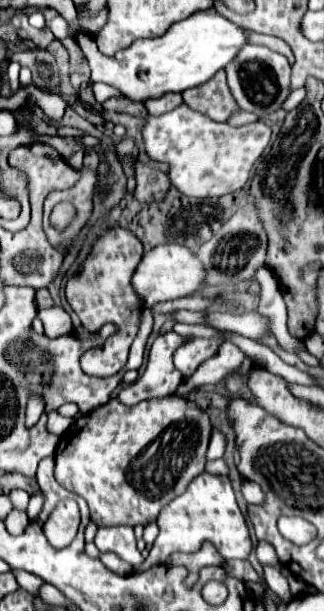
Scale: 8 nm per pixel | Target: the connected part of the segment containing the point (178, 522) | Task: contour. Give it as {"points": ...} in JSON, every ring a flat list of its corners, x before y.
{"points":[[211,473,197,475,189,483,183,495,179,495,177,499,173,499,173,503,161,509,157,517,157,525,159,525,159,535,153,543,153,549,149,551,149,557,145,559,145,563,133,569,133,573,143,573,155,565,167,563,169,555,175,551,195,553,201,549,205,541,213,543,223,559,249,559,253,549,249,529,247,529,245,517,237,507,229,477,217,477]]}

